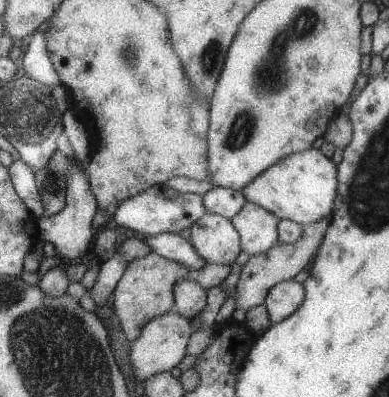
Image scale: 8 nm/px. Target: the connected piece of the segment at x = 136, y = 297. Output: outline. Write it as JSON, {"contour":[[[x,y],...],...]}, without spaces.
{"contour":[[[154,252],[127,264],[122,278],[113,291],[112,299],[114,311],[120,320],[120,327],[129,342],[133,342],[140,335],[148,321],[173,311],[175,307],[174,283],[190,276],[191,272],[188,267]]]}

